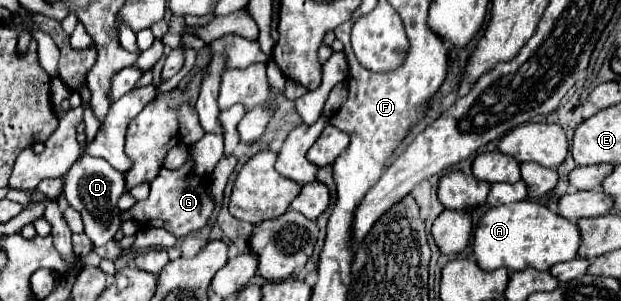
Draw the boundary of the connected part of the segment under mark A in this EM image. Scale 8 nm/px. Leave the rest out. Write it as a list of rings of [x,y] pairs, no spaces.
[[[521,200],[507,206],[489,208],[473,234],[473,256],[481,270],[507,268],[509,272],[523,270],[527,266],[535,270],[549,270],[551,266],[573,260],[577,256],[581,236],[577,224],[549,212],[545,206],[529,200]]]

